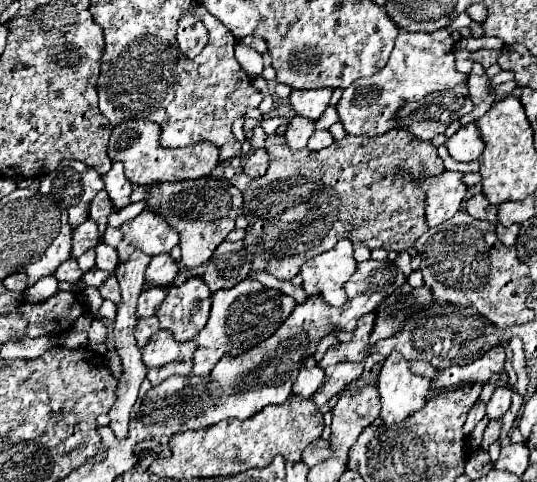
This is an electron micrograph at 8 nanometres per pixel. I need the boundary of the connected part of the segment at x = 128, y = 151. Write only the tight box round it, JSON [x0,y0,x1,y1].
[108,121,218,185]

